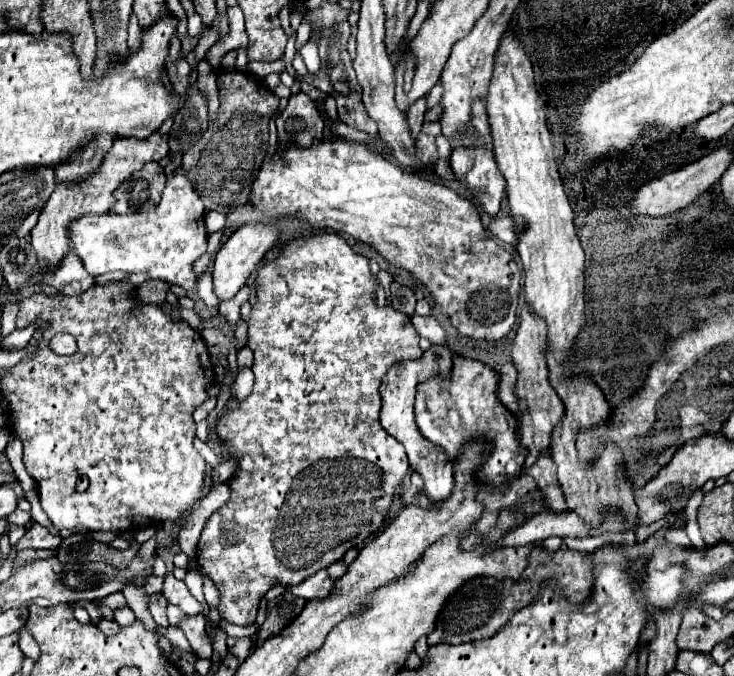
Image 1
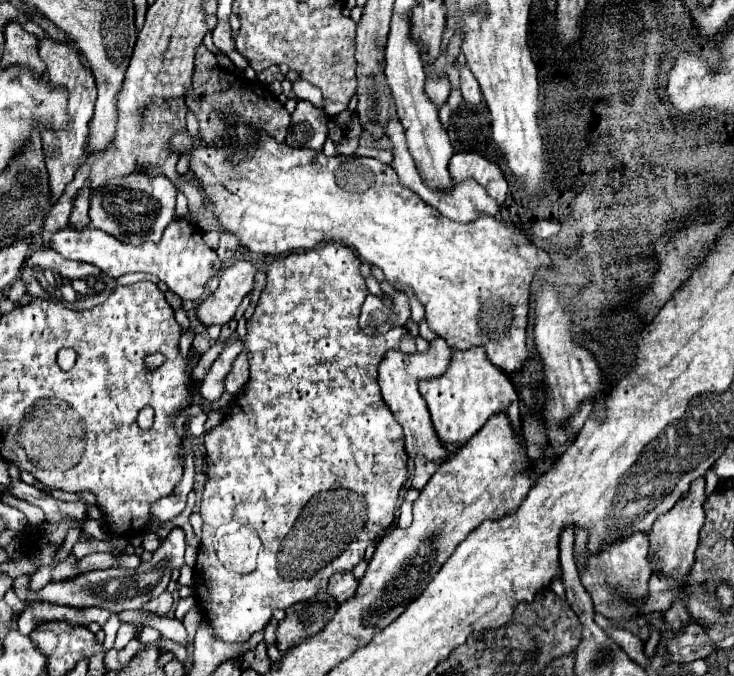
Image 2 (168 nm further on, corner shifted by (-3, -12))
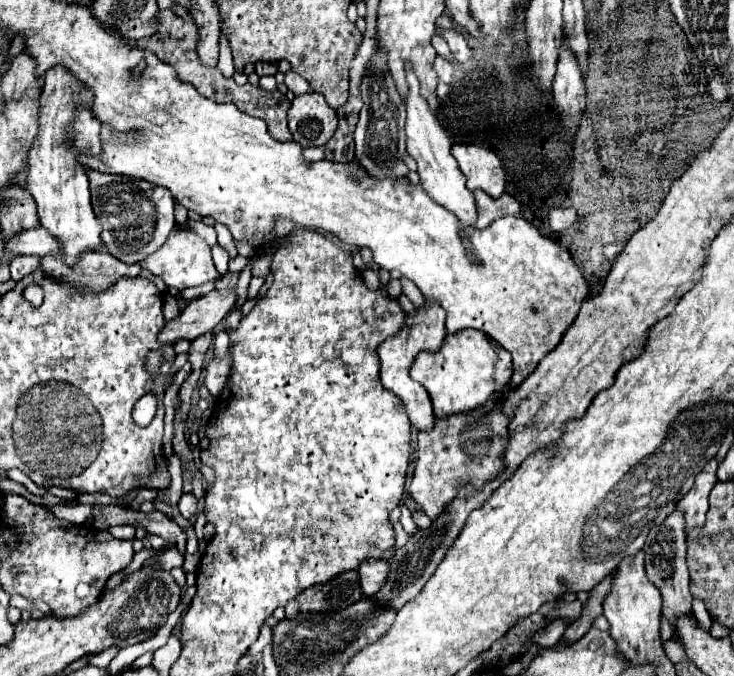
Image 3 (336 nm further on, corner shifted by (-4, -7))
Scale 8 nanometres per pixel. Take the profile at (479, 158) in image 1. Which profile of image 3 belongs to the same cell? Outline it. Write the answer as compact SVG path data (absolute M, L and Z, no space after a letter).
M453 145L453 157L461 173L467 177L467 189L483 189L491 197L505 193L505 171L499 157L479 145Z

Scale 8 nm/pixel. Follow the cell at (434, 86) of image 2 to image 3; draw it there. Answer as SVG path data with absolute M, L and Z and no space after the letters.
M437 57L435 59L435 71L437 71L437 75L439 75L439 81L443 81L443 83L451 83L451 73L453 73L453 67L443 59L443 57Z

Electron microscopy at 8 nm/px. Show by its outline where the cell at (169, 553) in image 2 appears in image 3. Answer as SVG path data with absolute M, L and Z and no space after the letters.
M185 493L185 495L179 499L179 511L181 511L181 515L183 515L185 519L191 519L191 517L195 515L197 505L199 505L199 501L197 501L191 493Z

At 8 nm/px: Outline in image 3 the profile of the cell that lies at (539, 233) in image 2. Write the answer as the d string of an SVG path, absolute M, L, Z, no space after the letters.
M553 209L549 211L549 225L553 231L563 231L575 221L575 209Z

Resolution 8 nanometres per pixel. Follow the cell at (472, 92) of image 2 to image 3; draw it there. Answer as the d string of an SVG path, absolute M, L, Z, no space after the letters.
M437 27L437 33L445 37L445 41L449 43L449 49L451 49L453 57L459 63L467 63L473 57L473 53L471 53L471 49L469 49L469 45L467 45L467 41L465 41L463 35L457 35L455 31L439 31L439 27Z

